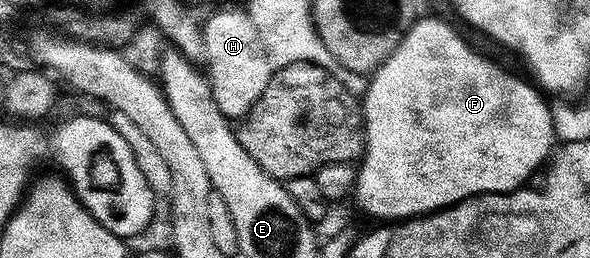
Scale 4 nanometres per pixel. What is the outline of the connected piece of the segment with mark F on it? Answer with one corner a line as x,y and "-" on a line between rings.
425,17
410,26
394,54
374,70
366,98
360,101
364,152
356,169
352,197
374,217
409,219
445,209
478,193
508,193
529,182
530,172
552,153
550,140
556,137
552,109
546,106
547,98
541,90
478,53
448,22

